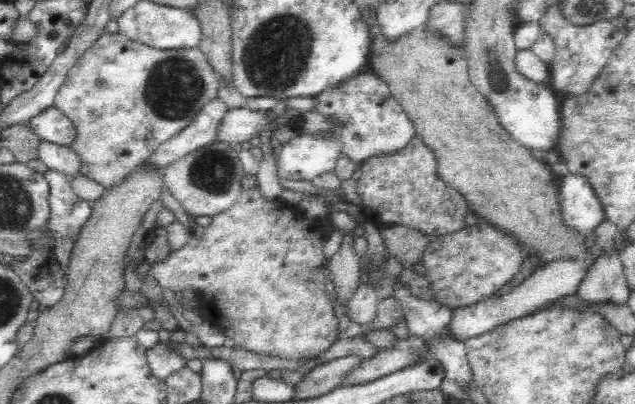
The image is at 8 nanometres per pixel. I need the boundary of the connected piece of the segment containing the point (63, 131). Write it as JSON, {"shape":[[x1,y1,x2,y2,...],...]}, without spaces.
{"shape":[[49,106,45,113,35,116,29,124,42,142,72,146,78,136,74,123,55,106]]}

